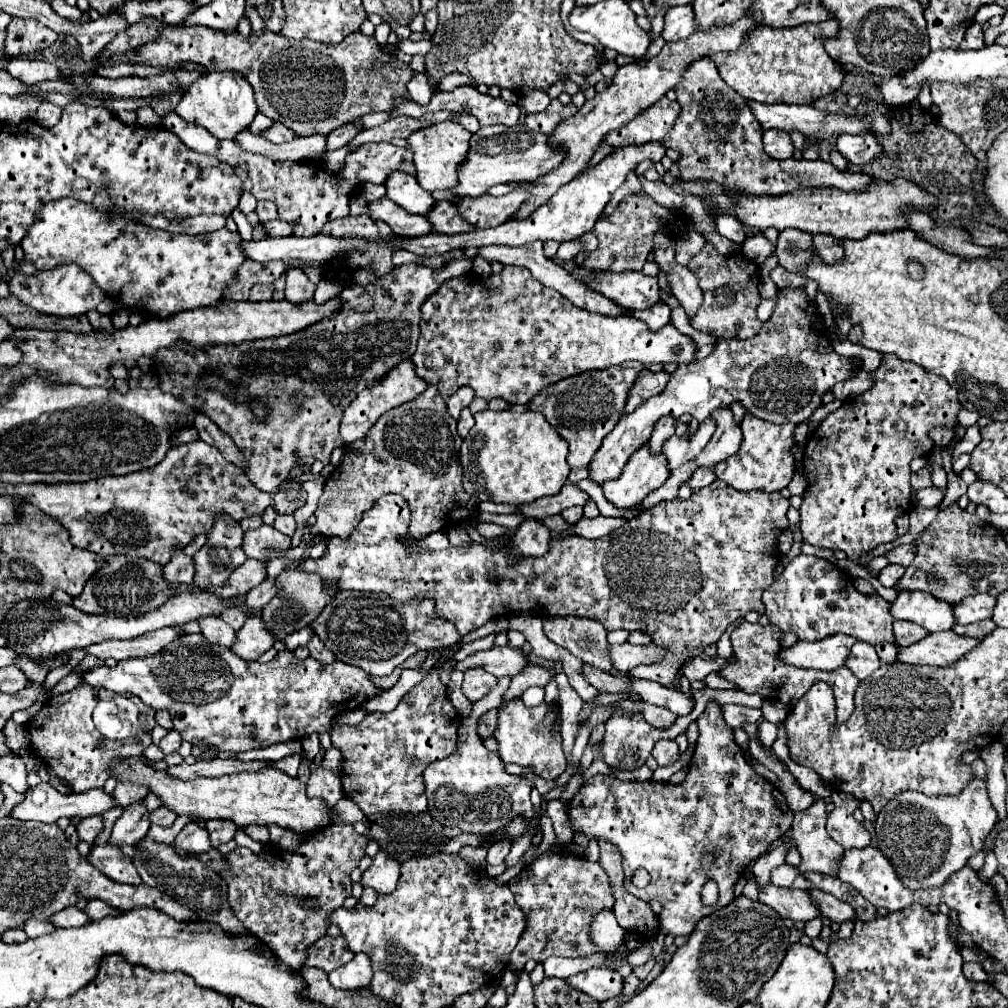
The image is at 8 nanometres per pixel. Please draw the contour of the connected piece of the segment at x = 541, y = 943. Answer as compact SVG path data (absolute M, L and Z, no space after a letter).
M559 849L557 853L543 855L535 863L521 869L519 879L513 877L507 887L515 895L515 903L521 907L525 915L525 931L521 933L521 939L517 947L511 953L509 967L513 971L521 971L529 959L535 959L543 963L547 957L587 957L591 953L597 953L597 947L589 939L589 923L591 917L601 911L613 907L613 893L609 889L609 875L599 863L593 863L589 859L581 859L575 855L569 855L567 851Z

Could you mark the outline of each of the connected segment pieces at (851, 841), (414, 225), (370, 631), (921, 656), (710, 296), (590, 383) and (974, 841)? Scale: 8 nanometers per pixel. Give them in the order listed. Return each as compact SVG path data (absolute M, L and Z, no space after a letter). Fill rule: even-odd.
M834 791L831 795L831 801L835 809L827 817L827 833L833 841L843 845L843 849L853 849L853 847L865 847L871 845L871 835L853 817L853 811L859 807L859 801L841 791Z
M387 197L377 199L377 201L369 203L367 207L369 207L369 217L373 221L385 221L393 229L395 235L419 237L419 235L431 233L429 221L425 221L423 215L405 213L405 209L401 209L397 203L389 201ZM407 231L417 231L417 233L407 233Z
M337 593L311 623L311 627L335 655L335 659L357 665L365 673L379 677L391 675L395 667L421 649L431 651L449 647L461 639L451 621L437 617L433 599L415 597L409 603L401 603L387 593Z
M941 631L941 633L929 633L923 641L917 645L909 645L899 649L899 661L911 663L911 665L935 665L935 667L947 667L963 659L971 649L979 645L977 639L965 639L953 631Z
M707 243L687 265L699 279L703 291L703 305L691 319L691 325L703 333L711 333L719 339L749 339L755 337L763 323L757 319L757 305L761 301L757 283L761 279L755 261L745 255L719 255L711 243Z
M623 363L623 365L613 365L607 369L595 369L567 377L563 381L545 387L529 401L527 409L543 413L545 419L551 423L551 427L569 443L567 463L571 469L587 467L589 461L593 459L593 453L601 447L601 441L607 437L613 425L617 425L617 421L625 415L625 403L629 391L637 381L639 373L645 369L645 365L641 363Z
M981 779L971 781L971 785L967 785L957 797L927 799L921 793L909 791L889 801L889 805L877 815L877 847L895 867L899 881L907 889L935 889L943 887L951 873L963 869L967 859L983 849L985 837L995 821L997 811L993 809Z

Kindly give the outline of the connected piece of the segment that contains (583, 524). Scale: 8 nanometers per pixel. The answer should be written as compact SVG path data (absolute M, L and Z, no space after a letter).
M595 517L595 519L581 519L577 525L575 525L575 535L581 535L581 537L587 537L587 539L599 539L599 537L605 537L609 535L613 529L619 529L627 523L625 517Z

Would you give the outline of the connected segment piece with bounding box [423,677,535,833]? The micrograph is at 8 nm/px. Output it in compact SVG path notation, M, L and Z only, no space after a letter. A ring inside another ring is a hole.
M501 677L497 687L489 695L485 695L485 699L479 699L473 703L471 715L467 719L461 719L459 741L457 741L455 753L447 759L433 761L423 771L425 795L429 801L429 813L441 825L457 827L463 833L491 833L495 827L497 829L505 827L517 815L535 817L533 805L529 799L529 791L531 791L533 783L525 777L505 773L501 759L495 753L485 749L483 741L479 739L479 735L475 731L479 715L485 713L487 709L501 705L501 697L503 697L505 689L509 687L509 683L511 683L509 677ZM473 819L475 819L475 823L493 825L493 827L475 827Z

